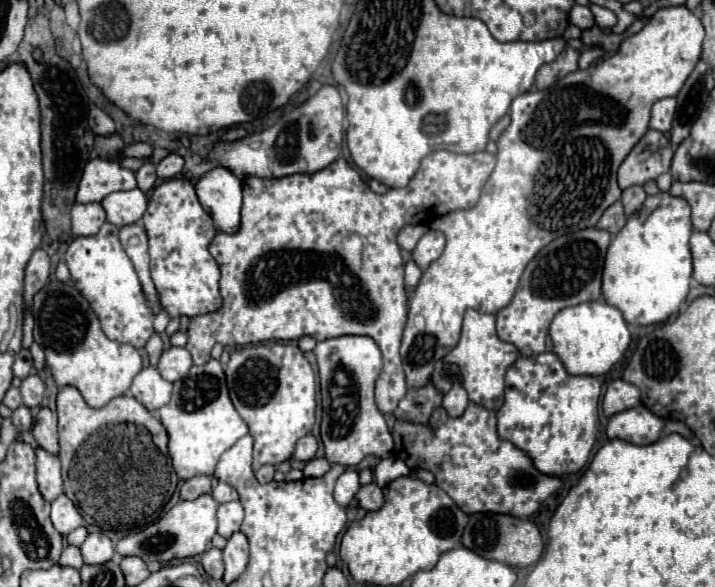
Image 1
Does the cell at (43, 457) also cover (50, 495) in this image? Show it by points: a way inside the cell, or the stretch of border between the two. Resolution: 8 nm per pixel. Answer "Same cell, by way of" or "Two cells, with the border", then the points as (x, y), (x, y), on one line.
Same cell, by way of (48, 476), (51, 492)

